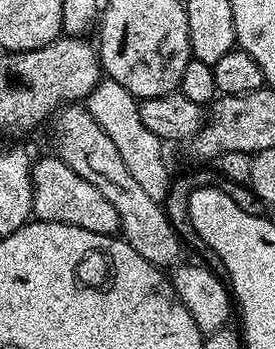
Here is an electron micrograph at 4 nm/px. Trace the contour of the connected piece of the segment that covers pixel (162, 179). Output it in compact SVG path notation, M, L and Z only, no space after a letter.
M102 78L95 86L95 90L91 90L91 94L87 97L87 107L91 118L95 118L99 126L103 126L103 134L107 134L107 138L115 142L115 147L119 150L131 178L139 182L139 187L149 197L159 202L164 201L169 193L171 175L169 176L169 168L161 157L163 142L158 136L151 134L147 126L143 126L143 118L139 118L141 105L138 97L130 94L123 86L119 86L119 82Z

